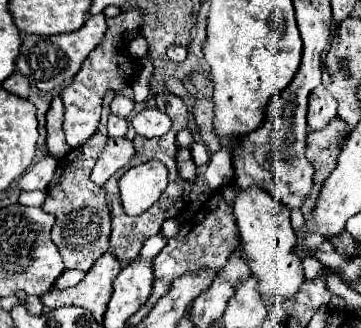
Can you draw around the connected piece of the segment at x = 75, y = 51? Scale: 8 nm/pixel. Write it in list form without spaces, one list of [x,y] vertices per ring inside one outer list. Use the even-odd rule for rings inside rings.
[[[89,16],[83,28],[69,32],[69,34],[59,34],[59,36],[25,36],[21,44],[21,52],[17,58],[17,70],[29,78],[33,86],[37,86],[43,92],[49,92],[57,86],[65,86],[73,80],[73,76],[79,72],[83,60],[89,56],[89,52],[103,40],[107,32],[105,16]]]

